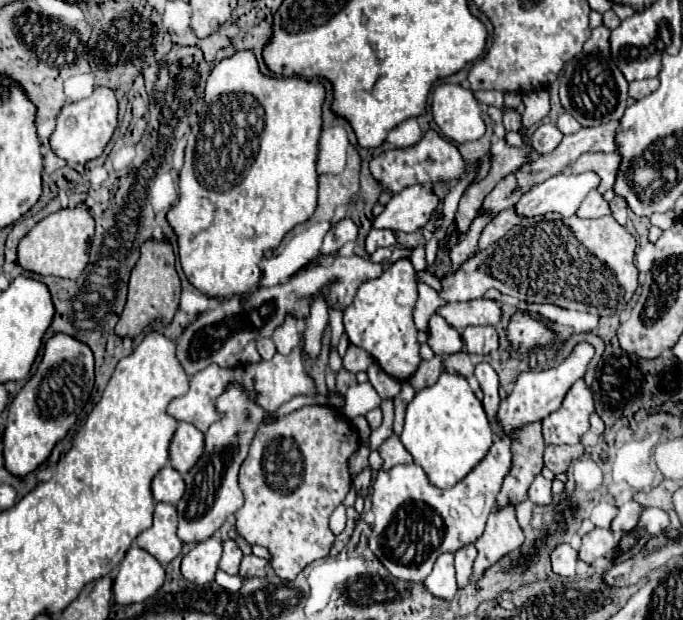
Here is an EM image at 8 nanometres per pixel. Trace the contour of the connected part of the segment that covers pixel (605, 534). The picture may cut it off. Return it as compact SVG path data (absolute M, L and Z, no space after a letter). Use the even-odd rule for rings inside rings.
M594 529L582 537L578 559L592 565L598 557L610 557L614 553L616 539L610 529Z

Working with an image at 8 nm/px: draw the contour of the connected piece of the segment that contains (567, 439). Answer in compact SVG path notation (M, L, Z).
M578 379L566 393L558 411L542 421L542 435L546 445L574 445L588 431L588 415L594 411L590 389Z

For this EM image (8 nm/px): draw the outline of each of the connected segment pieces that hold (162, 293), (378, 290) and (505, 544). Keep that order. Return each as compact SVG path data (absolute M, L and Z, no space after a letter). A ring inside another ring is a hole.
M146 241L140 247L140 259L136 261L128 281L128 299L116 325L118 337L134 339L148 327L148 323L152 325L154 321L172 321L180 301L180 279L174 261L174 251L166 241Z
M410 261L392 263L376 281L366 281L360 285L354 303L344 311L344 329L350 343L366 349L376 363L394 379L408 381L416 371L420 359L420 345L416 341L416 327L412 321L412 309L416 303L416 279Z
M504 505L504 509L500 507L494 509L488 517L486 531L474 541L478 549L478 557L474 561L474 573L472 573L474 581L480 579L486 567L494 565L500 557L522 545L524 535L516 521L514 511L516 511L514 505Z

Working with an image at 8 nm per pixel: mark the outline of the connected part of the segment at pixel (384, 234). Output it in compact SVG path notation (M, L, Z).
M372 229L366 237L364 249L368 255L372 255L378 247L392 247L396 243L396 235L390 229Z

